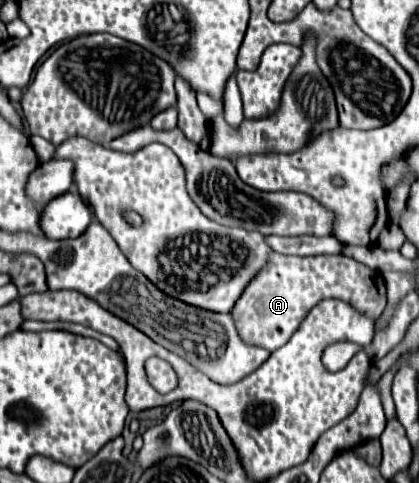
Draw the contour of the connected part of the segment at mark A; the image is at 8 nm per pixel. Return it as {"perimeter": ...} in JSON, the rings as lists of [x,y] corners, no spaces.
{"perimeter":[[[272,253],[270,265],[250,281],[250,285],[234,305],[232,315],[238,333],[246,343],[276,351],[278,347],[288,343],[292,333],[302,325],[308,309],[324,299],[342,299],[356,311],[376,321],[386,307],[386,285],[378,271],[344,255],[298,257]]]}

